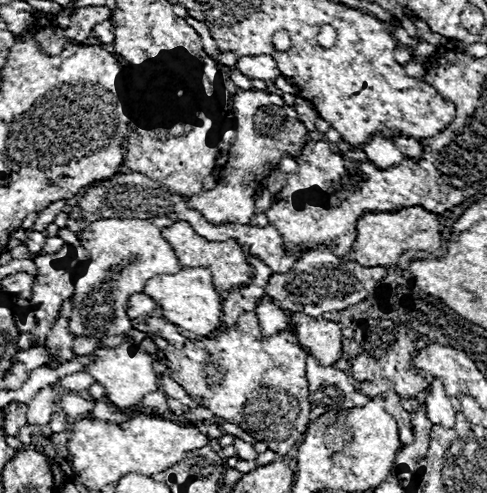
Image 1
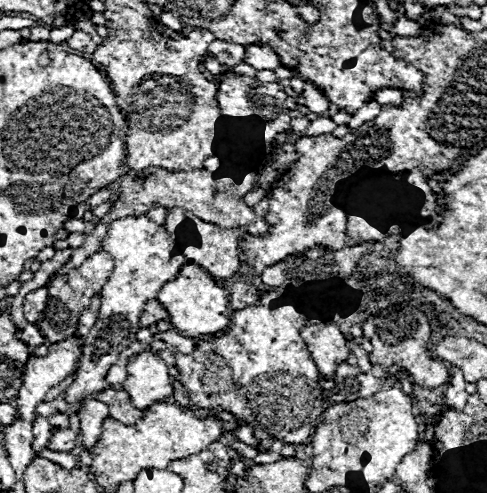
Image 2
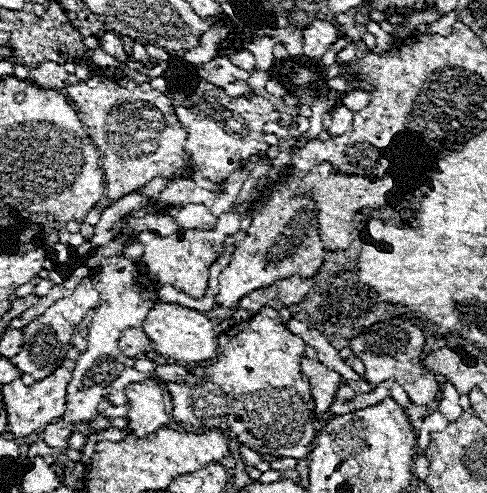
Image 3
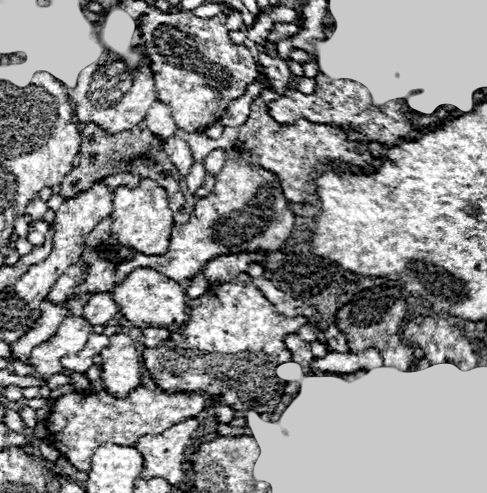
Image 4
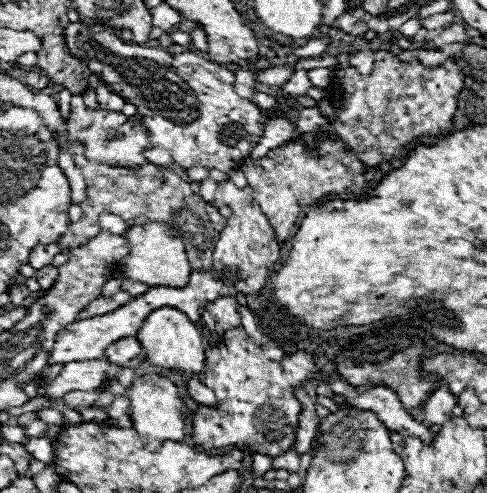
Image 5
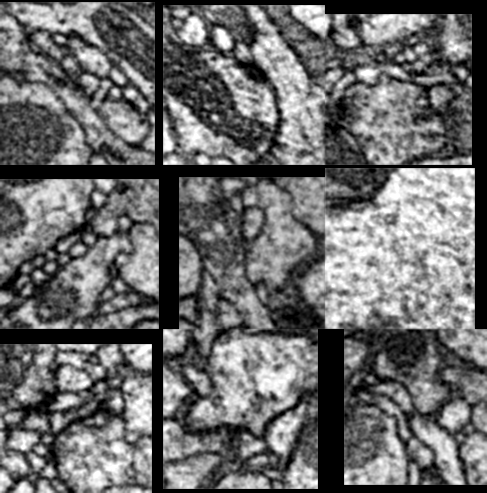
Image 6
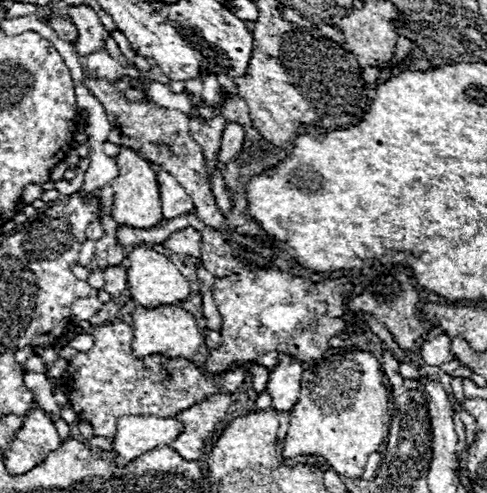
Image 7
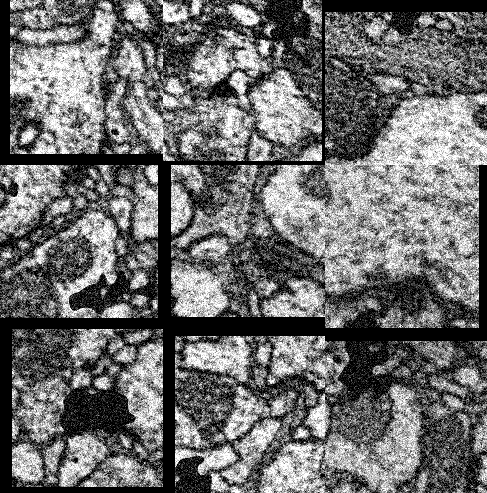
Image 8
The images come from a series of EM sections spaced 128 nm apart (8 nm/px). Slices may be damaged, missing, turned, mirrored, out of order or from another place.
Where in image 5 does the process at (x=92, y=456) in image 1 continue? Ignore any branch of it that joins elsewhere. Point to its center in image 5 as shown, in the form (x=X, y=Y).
(x=101, y=455)

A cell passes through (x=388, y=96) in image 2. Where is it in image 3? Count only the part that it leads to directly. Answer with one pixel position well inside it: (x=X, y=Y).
(x=356, y=102)

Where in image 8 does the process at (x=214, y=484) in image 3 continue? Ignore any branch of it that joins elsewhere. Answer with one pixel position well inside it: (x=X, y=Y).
(x=251, y=450)

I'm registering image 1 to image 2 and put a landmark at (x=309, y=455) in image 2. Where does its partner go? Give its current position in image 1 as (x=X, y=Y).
(x=296, y=459)

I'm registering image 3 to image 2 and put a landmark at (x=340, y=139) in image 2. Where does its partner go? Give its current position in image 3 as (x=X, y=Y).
(x=318, y=161)

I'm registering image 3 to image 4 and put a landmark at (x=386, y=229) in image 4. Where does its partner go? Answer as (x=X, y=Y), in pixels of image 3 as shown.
(x=403, y=254)

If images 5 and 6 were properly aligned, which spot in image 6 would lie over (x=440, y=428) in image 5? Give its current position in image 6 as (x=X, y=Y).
(x=451, y=442)

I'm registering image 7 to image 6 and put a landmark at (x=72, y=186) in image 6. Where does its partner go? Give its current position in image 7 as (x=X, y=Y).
(x=60, y=121)

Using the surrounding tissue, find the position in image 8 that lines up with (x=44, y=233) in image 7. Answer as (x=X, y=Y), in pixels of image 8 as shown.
(x=69, y=250)

